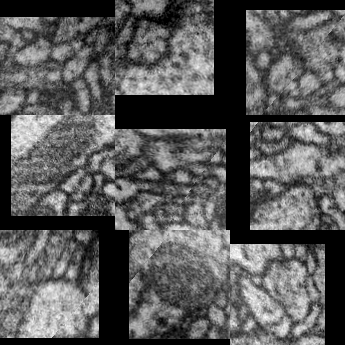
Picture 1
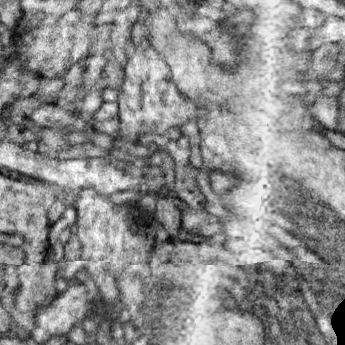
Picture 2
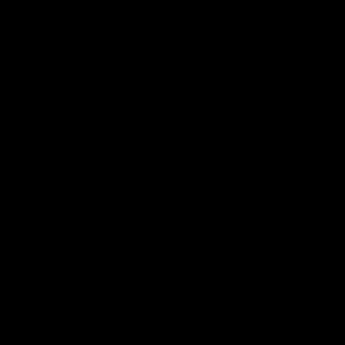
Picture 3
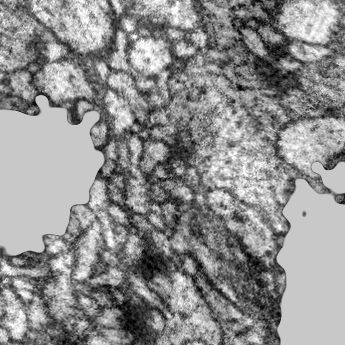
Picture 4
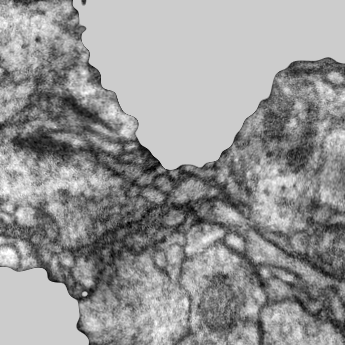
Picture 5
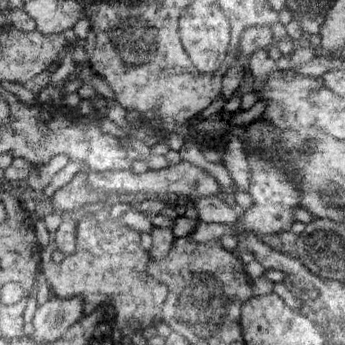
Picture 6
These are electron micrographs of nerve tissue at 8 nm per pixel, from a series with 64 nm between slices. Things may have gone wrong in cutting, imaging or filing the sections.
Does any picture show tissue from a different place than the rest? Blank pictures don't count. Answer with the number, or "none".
4

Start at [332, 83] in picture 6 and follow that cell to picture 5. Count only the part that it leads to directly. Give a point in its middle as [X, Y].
[336, 76]

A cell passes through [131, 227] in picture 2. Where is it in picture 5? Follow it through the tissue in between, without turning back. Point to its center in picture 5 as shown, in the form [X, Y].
[143, 315]

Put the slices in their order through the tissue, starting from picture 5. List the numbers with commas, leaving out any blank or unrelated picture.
5, 6, 1, 2

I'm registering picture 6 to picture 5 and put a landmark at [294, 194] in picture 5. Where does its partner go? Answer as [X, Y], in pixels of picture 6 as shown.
[290, 200]

